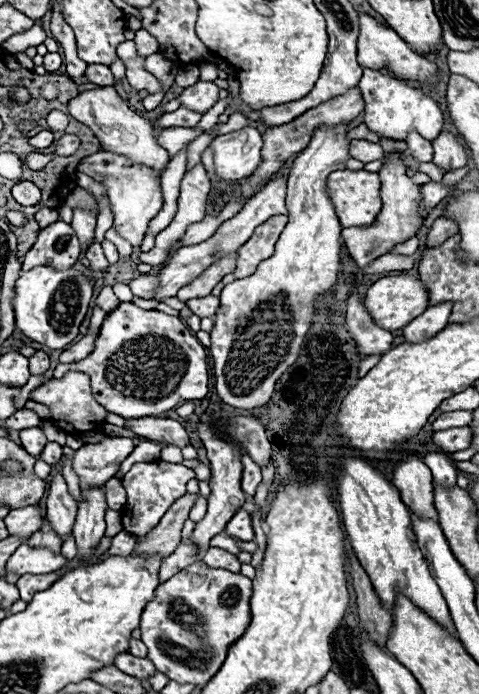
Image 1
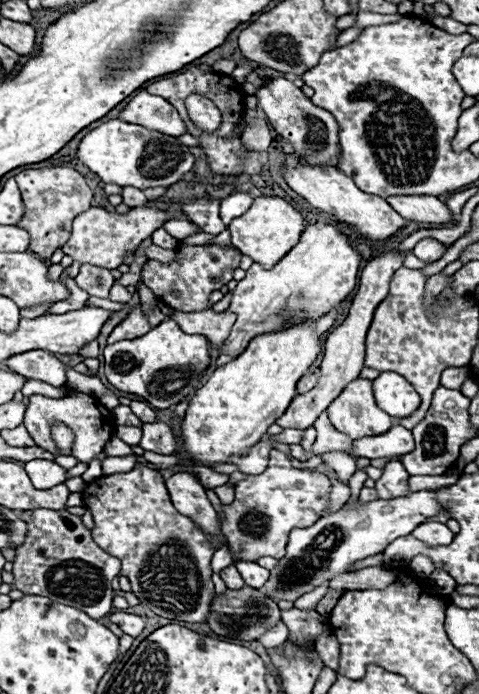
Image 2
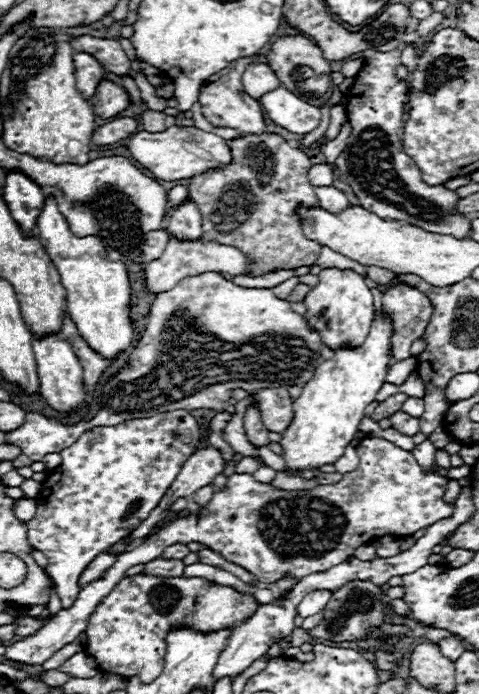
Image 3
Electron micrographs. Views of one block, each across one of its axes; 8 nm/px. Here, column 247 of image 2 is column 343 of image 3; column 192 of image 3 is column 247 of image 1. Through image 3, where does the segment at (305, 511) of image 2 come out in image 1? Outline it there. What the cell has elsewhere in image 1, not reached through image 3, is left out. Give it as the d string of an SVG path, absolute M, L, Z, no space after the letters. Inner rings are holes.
M240 508L230 518L230 522L226 524L226 532L240 538L240 540L244 540L244 542L254 540L254 532L252 532L252 524L250 524L250 512L246 508Z

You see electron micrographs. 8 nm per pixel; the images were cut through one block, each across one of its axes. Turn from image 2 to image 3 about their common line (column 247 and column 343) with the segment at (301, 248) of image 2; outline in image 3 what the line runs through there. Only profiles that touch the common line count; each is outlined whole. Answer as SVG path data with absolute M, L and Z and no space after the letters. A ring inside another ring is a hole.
M322 270L318 274L320 284L314 286L308 296L304 298L304 304L308 312L304 318L312 328L316 328L324 340L324 344L332 350L340 348L340 344L352 344L352 348L360 348L360 344L366 340L372 320L374 320L374 306L372 306L372 292L366 286L364 278L360 278L352 270Z

